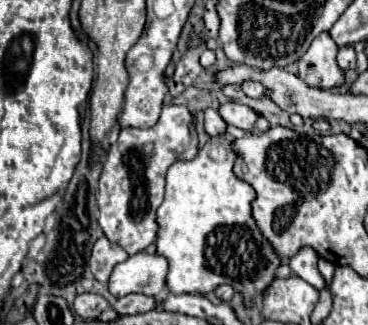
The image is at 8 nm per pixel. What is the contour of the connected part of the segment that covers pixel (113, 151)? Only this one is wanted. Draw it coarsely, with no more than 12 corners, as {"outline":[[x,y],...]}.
{"outline":[[185,105],[121,129],[99,177],[99,223],[129,255],[157,241],[173,161],[193,159]]}

